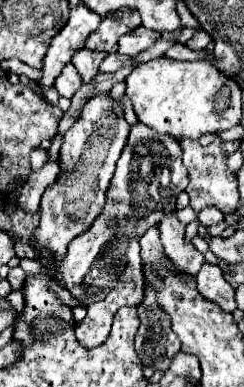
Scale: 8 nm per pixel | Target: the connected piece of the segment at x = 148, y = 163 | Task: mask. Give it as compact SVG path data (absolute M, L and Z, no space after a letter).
M134 123L126 147L116 163L116 173L106 191L106 205L96 217L94 225L73 239L60 266L38 263L36 259L22 259L20 267L30 273L48 273L62 283L84 307L102 301L118 283L118 277L128 265L126 249L134 237L142 237L150 227L174 211L176 197L186 189L188 173L182 165L182 149L178 141L164 133L154 133L148 125Z

